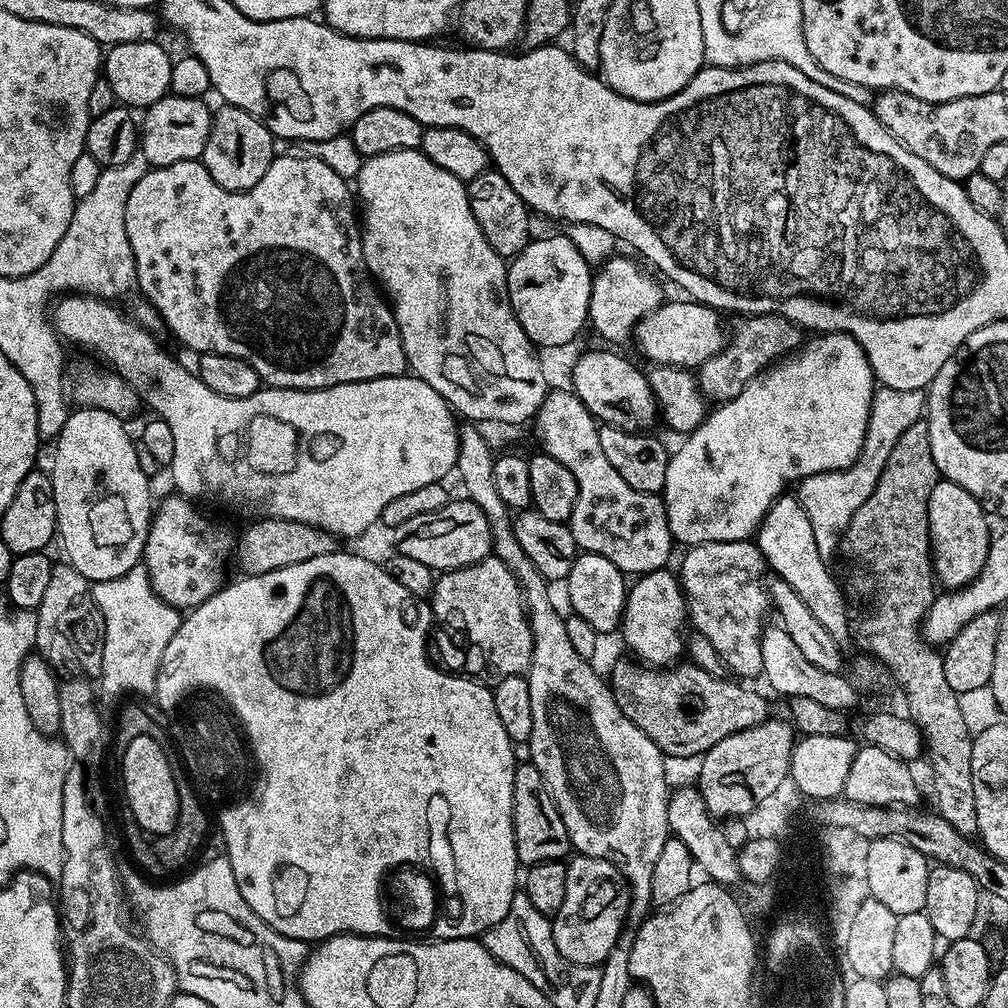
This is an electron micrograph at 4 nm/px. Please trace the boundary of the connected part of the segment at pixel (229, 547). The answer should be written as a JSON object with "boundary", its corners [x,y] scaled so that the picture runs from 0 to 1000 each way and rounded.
{"boundary":[[[170,491],[154,501],[143,539],[141,563],[146,565],[158,595],[176,605],[189,605],[200,601],[200,597],[222,582],[222,570],[232,552],[232,528],[201,512],[187,493]]]}

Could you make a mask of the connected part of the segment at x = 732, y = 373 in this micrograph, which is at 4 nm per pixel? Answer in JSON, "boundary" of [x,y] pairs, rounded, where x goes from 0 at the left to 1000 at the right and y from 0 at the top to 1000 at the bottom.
{"boundary":[[[756,312],[755,313],[735,313],[730,322],[721,330],[718,346],[708,351],[692,366],[694,387],[706,399],[727,397],[744,379],[757,369],[763,361],[769,361],[775,353],[781,353],[793,346],[796,340],[796,326],[779,313]]]}

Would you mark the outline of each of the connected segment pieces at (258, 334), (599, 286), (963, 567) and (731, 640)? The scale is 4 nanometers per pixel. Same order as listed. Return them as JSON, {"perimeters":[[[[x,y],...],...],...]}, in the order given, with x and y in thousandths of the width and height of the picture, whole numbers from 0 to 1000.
{"perimeters":[[[[301,153],[275,154],[268,161],[268,169],[260,173],[256,185],[243,190],[229,190],[216,185],[216,181],[208,177],[204,165],[198,159],[173,161],[173,165],[160,167],[148,166],[147,172],[137,177],[137,185],[129,188],[129,196],[125,196],[125,232],[129,236],[129,248],[133,248],[137,290],[159,313],[162,324],[168,325],[194,351],[215,349],[248,359],[259,378],[272,385],[326,385],[371,375],[399,373],[406,368],[405,356],[399,347],[399,335],[393,322],[393,311],[379,293],[361,259],[358,229],[355,202],[346,180],[331,173],[323,161]]],[[[614,252],[606,253],[590,267],[583,288],[583,321],[595,333],[615,341],[626,334],[631,327],[631,320],[642,310],[660,301],[661,293],[655,287],[656,279],[646,269],[638,270],[627,258]]],[[[930,475],[921,499],[921,535],[927,575],[934,584],[956,583],[972,569],[986,531],[985,525],[980,525],[980,516],[981,509],[968,497],[966,490],[946,478]]],[[[745,535],[732,538],[700,538],[688,540],[682,545],[679,557],[673,563],[675,583],[679,587],[679,595],[683,599],[683,613],[688,623],[693,630],[698,631],[712,645],[716,657],[720,657],[723,668],[738,677],[746,677],[749,671],[756,668],[756,631],[760,615],[758,610],[764,607],[764,596],[760,582],[760,561],[754,543]]]]}

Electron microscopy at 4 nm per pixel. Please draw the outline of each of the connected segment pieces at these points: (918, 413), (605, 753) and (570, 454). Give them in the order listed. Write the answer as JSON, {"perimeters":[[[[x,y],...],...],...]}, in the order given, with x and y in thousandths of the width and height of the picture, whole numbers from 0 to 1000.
{"perimeters":[[[[870,384],[865,391],[859,435],[851,454],[841,464],[808,470],[793,477],[788,491],[796,506],[800,506],[800,514],[804,514],[808,538],[812,538],[812,546],[817,553],[824,553],[824,548],[834,539],[837,527],[843,522],[843,514],[847,514],[851,502],[855,502],[855,498],[867,490],[867,482],[871,482],[879,454],[883,454],[883,446],[887,446],[891,435],[895,435],[896,429],[907,423],[907,419],[915,416],[918,409],[919,393],[916,388]]],[[[468,419],[455,422],[456,441],[450,468],[451,471],[456,471],[456,476],[464,487],[461,488],[463,495],[472,499],[478,510],[482,510],[482,518],[486,518],[488,527],[488,548],[510,569],[520,591],[524,620],[530,637],[528,656],[522,668],[526,681],[526,701],[530,707],[530,724],[526,724],[522,745],[528,749],[525,750],[526,757],[532,761],[534,768],[538,768],[542,784],[546,784],[546,792],[550,792],[550,800],[554,800],[554,808],[558,808],[558,815],[562,815],[562,827],[565,827],[568,842],[576,849],[597,851],[609,857],[622,873],[625,896],[621,917],[624,922],[630,923],[639,916],[648,900],[645,873],[649,867],[649,855],[653,855],[653,846],[665,832],[665,781],[663,782],[663,770],[659,767],[661,751],[637,724],[625,716],[625,712],[617,708],[600,672],[595,672],[586,663],[588,660],[579,655],[573,645],[569,645],[565,632],[562,630],[560,611],[548,600],[548,591],[544,588],[545,576],[538,569],[534,569],[534,565],[530,565],[530,558],[522,554],[518,542],[514,542],[510,534],[506,505],[498,498],[498,493],[490,483],[490,447],[484,441],[483,435],[472,425],[475,424]]],[[[566,387],[561,389],[545,388],[540,394],[535,407],[530,414],[532,421],[532,437],[537,440],[539,451],[558,458],[565,470],[569,470],[569,478],[573,478],[573,494],[569,498],[567,513],[562,517],[569,530],[569,538],[575,548],[588,548],[597,550],[597,554],[602,554],[604,558],[609,558],[613,565],[620,569],[638,569],[640,567],[654,567],[660,563],[659,560],[667,552],[669,537],[665,518],[661,514],[661,502],[658,495],[650,488],[638,488],[629,486],[621,482],[621,474],[605,462],[600,448],[597,446],[595,438],[596,422],[591,414],[581,407],[581,403],[571,394],[571,390]]]]}

